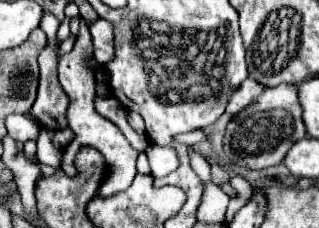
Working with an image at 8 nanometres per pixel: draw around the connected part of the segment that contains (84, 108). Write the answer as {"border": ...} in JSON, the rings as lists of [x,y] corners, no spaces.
{"border":[[[81,17],[79,19],[79,37],[77,37],[71,53],[67,53],[67,55],[63,55],[59,59],[59,83],[65,89],[65,93],[69,95],[69,99],[71,99],[67,121],[69,121],[69,127],[75,131],[75,139],[63,149],[63,165],[61,165],[61,169],[69,177],[75,177],[77,175],[77,169],[75,169],[77,151],[81,147],[97,149],[99,153],[103,153],[103,157],[105,157],[105,161],[109,165],[109,173],[107,173],[107,177],[105,177],[105,181],[101,183],[101,189],[99,189],[99,197],[107,197],[107,195],[113,195],[117,191],[125,191],[131,185],[133,177],[137,175],[135,163],[137,163],[139,151],[135,151],[129,145],[129,141],[125,139],[125,135],[121,133],[121,129],[115,123],[111,123],[109,119],[101,117],[93,109],[93,95],[95,95],[97,81],[95,81],[95,73],[91,69],[91,59],[93,59],[93,41],[91,41],[91,33],[87,29],[87,23]]]}

